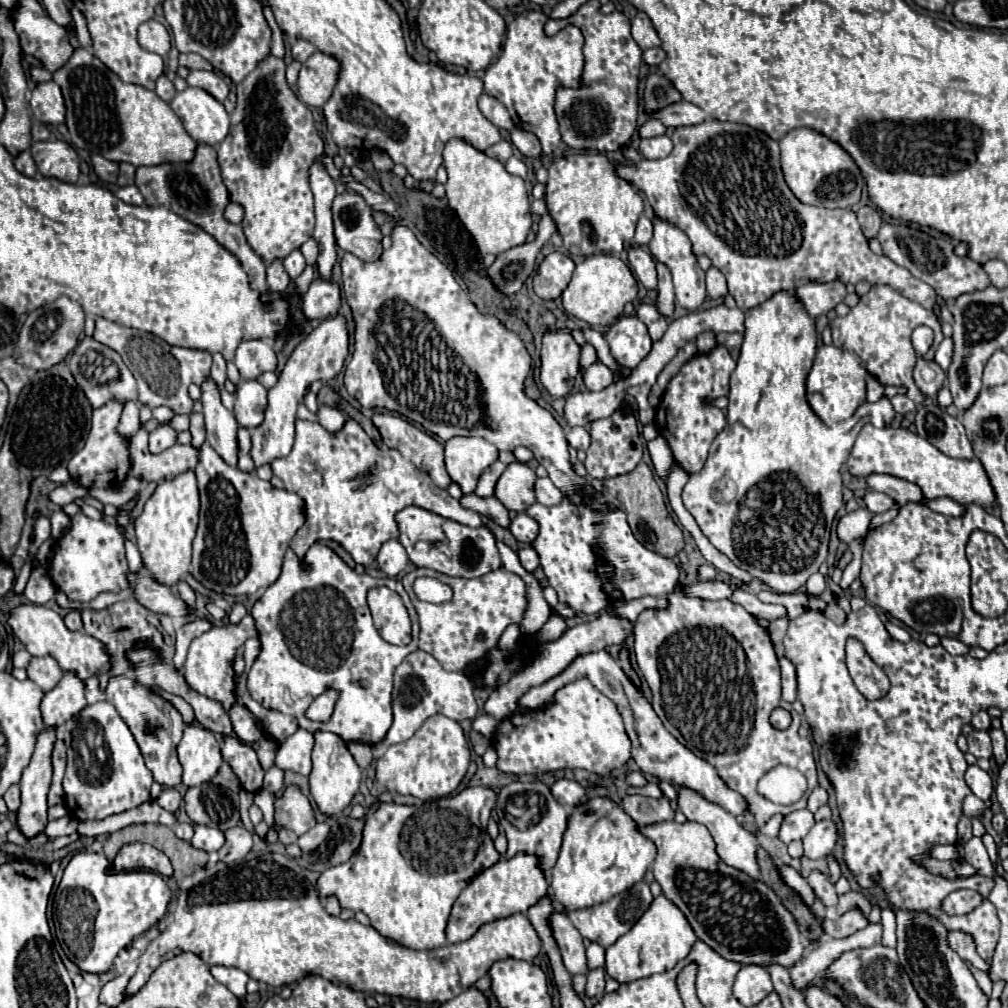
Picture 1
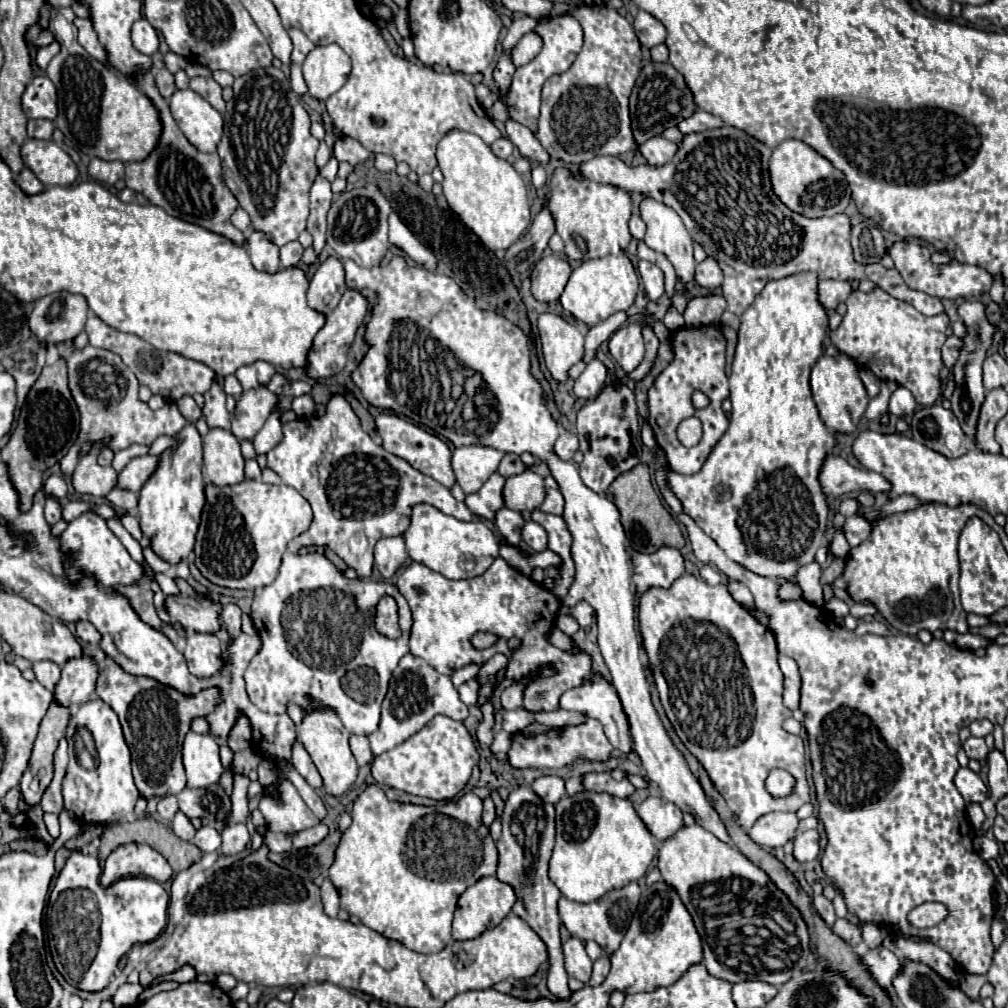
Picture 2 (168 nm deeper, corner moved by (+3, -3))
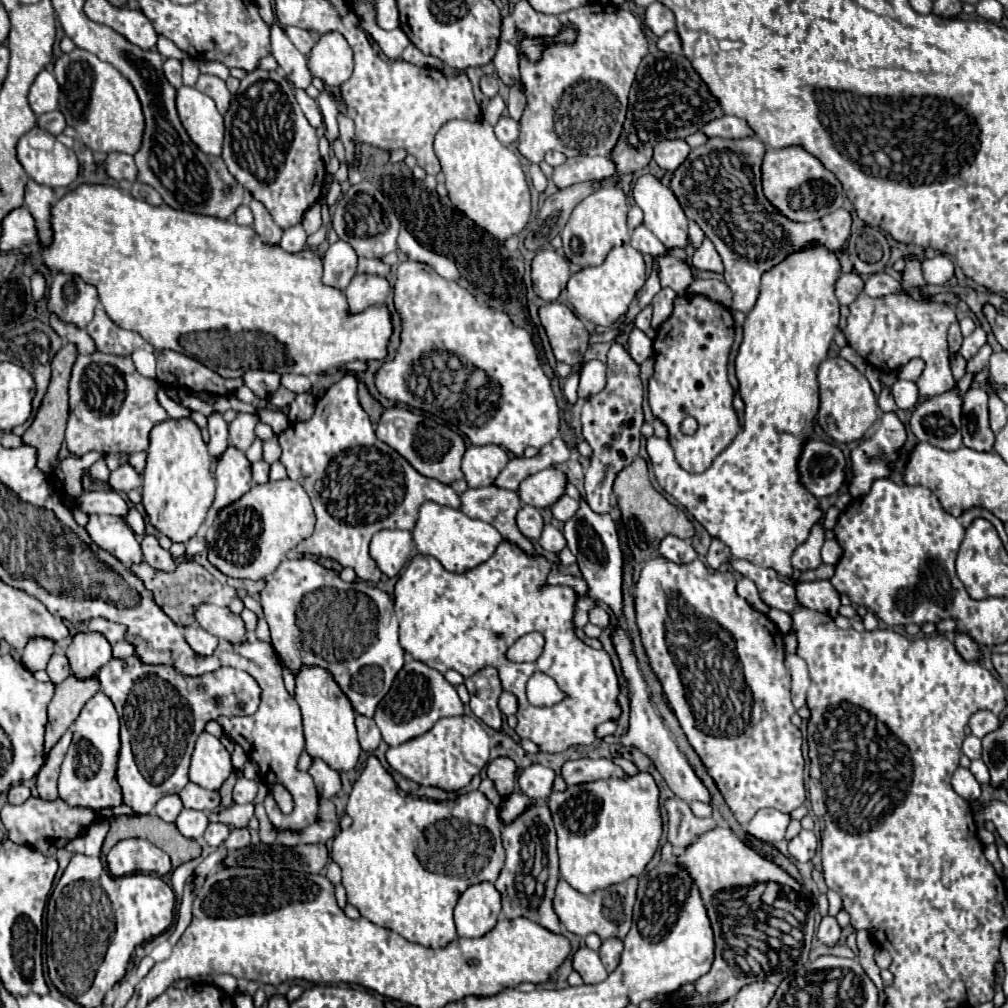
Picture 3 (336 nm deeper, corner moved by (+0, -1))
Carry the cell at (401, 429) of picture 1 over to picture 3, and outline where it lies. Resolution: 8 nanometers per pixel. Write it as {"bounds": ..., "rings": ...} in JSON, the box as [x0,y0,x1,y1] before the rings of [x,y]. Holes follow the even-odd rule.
{"bounds":[376,406,466,484],"rings":[[[394,406],[394,408],[384,410],[384,414],[380,416],[376,424],[376,436],[382,442],[386,442],[390,448],[394,448],[400,456],[404,456],[414,466],[414,470],[418,470],[422,476],[434,478],[442,484],[452,484],[454,480],[464,478],[460,470],[460,460],[466,452],[466,444],[462,436],[452,432],[448,426],[436,424],[434,420],[422,414],[414,414],[406,408]]]}

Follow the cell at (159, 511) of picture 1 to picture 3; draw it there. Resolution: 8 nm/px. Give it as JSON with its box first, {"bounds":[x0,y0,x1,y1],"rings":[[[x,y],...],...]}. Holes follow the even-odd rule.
{"bounds":[142,418,214,542],"rings":[[[166,418],[166,422],[158,422],[158,426],[150,430],[148,460],[142,478],[142,504],[160,534],[166,534],[172,542],[188,542],[196,536],[214,500],[214,470],[200,428],[192,418]]]}

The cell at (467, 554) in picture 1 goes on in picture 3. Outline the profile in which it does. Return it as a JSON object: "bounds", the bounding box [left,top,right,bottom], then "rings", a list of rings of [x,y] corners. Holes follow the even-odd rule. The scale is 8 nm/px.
{"bounds":[412,502,502,572],"rings":[[[436,502],[422,504],[420,518],[416,522],[416,528],[412,530],[412,536],[420,554],[434,556],[450,572],[466,572],[476,568],[478,564],[486,562],[502,542],[500,532],[492,524],[484,520],[468,518],[464,512],[448,506],[440,506]]]}

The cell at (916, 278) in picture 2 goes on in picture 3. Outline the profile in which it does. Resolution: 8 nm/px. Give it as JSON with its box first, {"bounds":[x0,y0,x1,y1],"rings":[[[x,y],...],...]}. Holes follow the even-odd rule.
{"bounds":[902,256,924,290],"rings":[[[908,256],[906,258],[906,270],[902,272],[902,286],[906,290],[912,290],[912,288],[920,288],[924,286],[924,276],[922,276],[922,270],[920,270],[920,260],[916,260],[914,256]]]}

